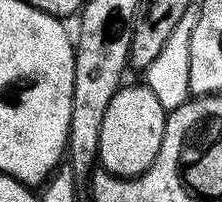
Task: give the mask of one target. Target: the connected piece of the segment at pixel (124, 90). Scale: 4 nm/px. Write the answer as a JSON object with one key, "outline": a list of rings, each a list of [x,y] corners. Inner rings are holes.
{"outline":[[[122,84],[111,99],[111,103],[107,103],[107,115],[103,115],[103,131],[99,131],[99,151],[97,152],[100,168],[115,177],[138,177],[140,173],[146,173],[151,163],[155,163],[155,155],[159,155],[166,116],[167,110],[159,103],[159,99],[155,99],[155,91],[151,91],[148,85]]]}

